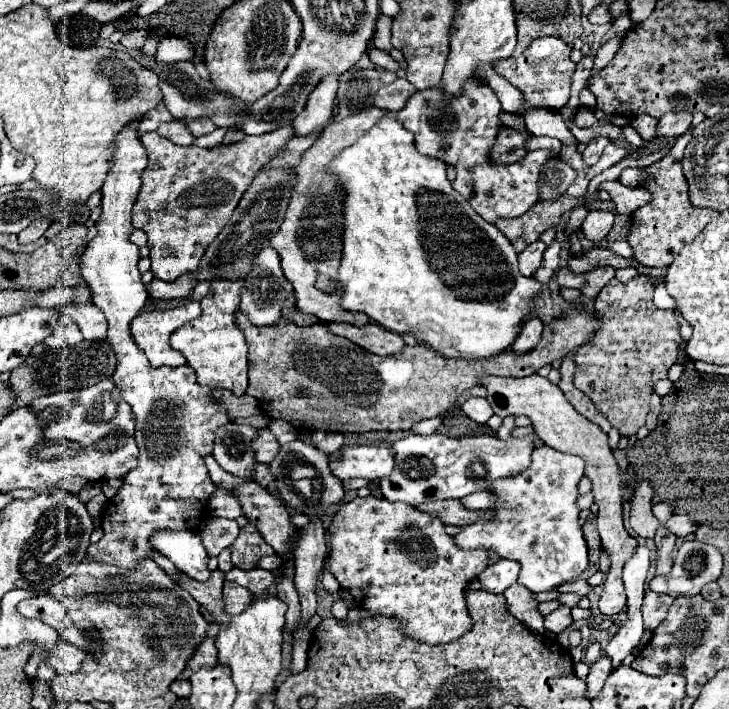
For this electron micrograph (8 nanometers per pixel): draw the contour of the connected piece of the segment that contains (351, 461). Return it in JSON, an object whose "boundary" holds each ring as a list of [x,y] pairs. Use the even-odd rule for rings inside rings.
{"boundary":[[[364,444],[358,448],[344,448],[328,454],[332,474],[340,480],[348,478],[366,478],[376,480],[388,476],[394,468],[392,446],[388,444]]]}

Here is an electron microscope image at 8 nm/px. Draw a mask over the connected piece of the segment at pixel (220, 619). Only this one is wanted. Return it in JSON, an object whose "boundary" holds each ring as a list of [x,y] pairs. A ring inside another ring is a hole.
{"boundary":[[[214,570],[210,574],[210,580],[204,582],[204,584],[196,584],[192,580],[188,580],[184,574],[182,576],[182,582],[180,586],[184,590],[188,590],[198,604],[202,604],[218,624],[228,624],[228,614],[224,610],[224,600],[222,600],[222,584],[224,584],[224,572],[220,570]]]}

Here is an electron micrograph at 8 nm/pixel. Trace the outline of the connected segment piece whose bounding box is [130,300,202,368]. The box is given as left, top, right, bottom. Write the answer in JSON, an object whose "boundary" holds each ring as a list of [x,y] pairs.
{"boundary":[[[194,300],[184,302],[184,306],[178,308],[142,312],[130,324],[132,338],[146,352],[152,366],[184,366],[186,358],[170,346],[170,336],[176,328],[198,318],[200,314],[200,302]]]}

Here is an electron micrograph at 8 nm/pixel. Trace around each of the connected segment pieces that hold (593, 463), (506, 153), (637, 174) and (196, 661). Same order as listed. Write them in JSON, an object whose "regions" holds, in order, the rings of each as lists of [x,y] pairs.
{"regions":[[[[532,374],[526,378],[484,376],[478,380],[478,384],[488,390],[486,398],[488,398],[494,414],[498,414],[500,418],[528,416],[538,438],[546,446],[556,448],[566,454],[576,454],[586,462],[586,476],[592,480],[592,494],[594,494],[594,502],[598,504],[596,520],[598,520],[598,532],[602,538],[602,548],[610,554],[610,570],[608,570],[606,582],[602,586],[598,610],[606,616],[620,614],[626,608],[622,566],[624,566],[624,560],[628,560],[628,556],[632,556],[632,552],[636,552],[638,542],[624,530],[624,524],[622,524],[622,478],[620,478],[618,462],[608,446],[608,436],[596,424],[592,424],[584,416],[580,416],[556,384],[552,384],[548,378],[542,378],[538,374]]],[[[502,128],[498,134],[494,148],[492,148],[492,162],[496,164],[512,164],[516,160],[522,160],[526,154],[526,142],[530,138],[530,132],[518,132],[512,128]]],[[[626,168],[626,170],[622,170],[622,174],[618,176],[618,182],[622,182],[624,186],[640,186],[644,180],[648,178],[648,174],[642,170],[642,168]]],[[[208,638],[204,640],[204,644],[198,648],[198,652],[192,656],[192,660],[188,662],[188,668],[178,676],[178,680],[188,680],[196,670],[204,668],[204,666],[216,666],[218,664],[218,658],[216,658],[216,646],[214,646],[214,640]]]]}

